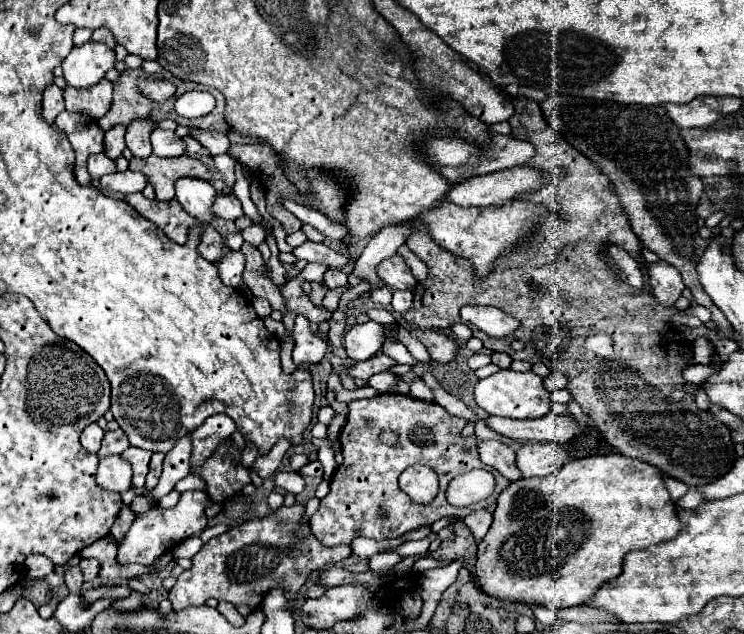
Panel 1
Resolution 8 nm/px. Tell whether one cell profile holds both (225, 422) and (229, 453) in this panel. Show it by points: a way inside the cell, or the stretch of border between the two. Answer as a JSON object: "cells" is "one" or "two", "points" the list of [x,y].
{"cells":"two","points":[[191,466],[200,464],[204,459],[207,459],[207,456],[210,456],[211,452],[214,452],[215,448],[224,439],[231,437]]}

